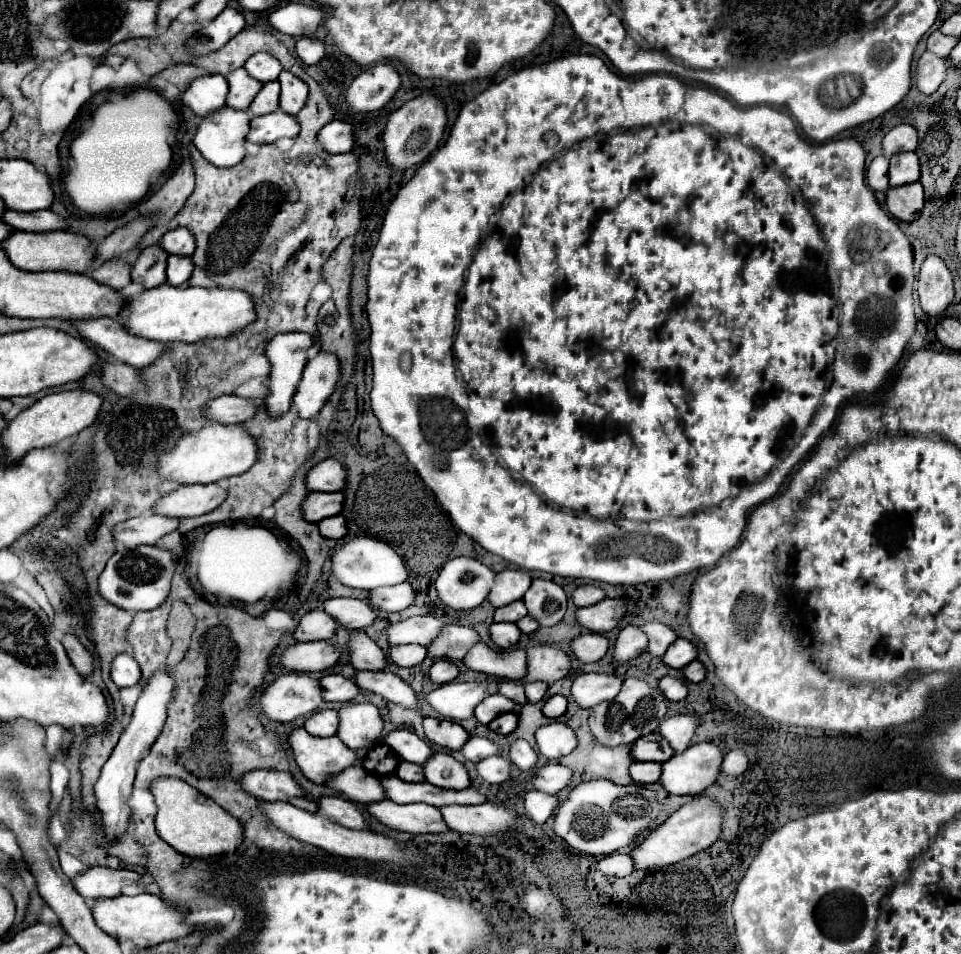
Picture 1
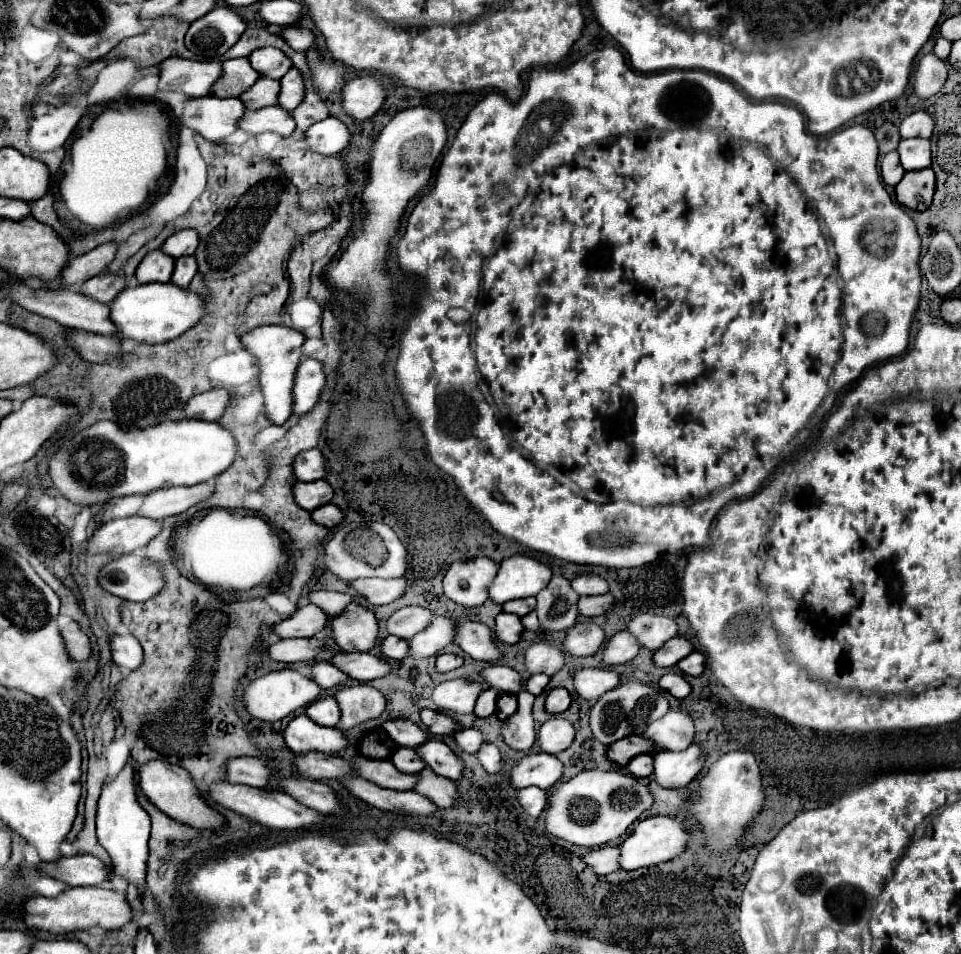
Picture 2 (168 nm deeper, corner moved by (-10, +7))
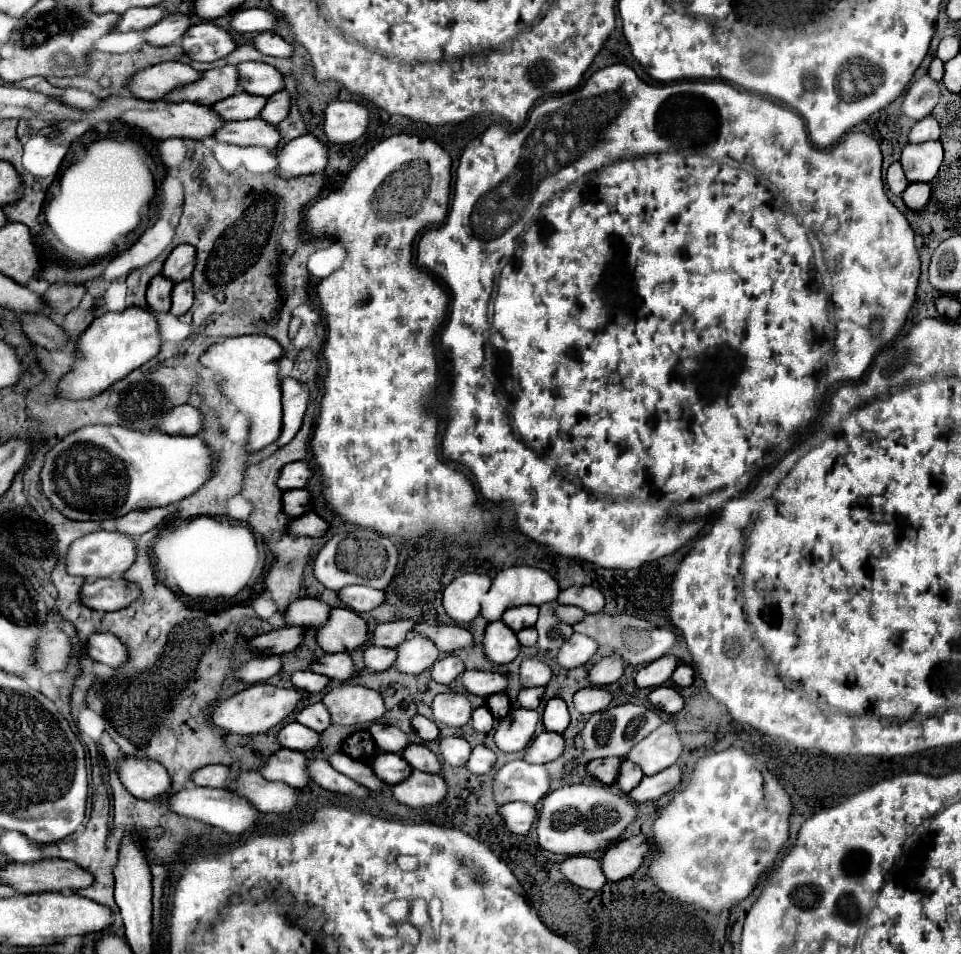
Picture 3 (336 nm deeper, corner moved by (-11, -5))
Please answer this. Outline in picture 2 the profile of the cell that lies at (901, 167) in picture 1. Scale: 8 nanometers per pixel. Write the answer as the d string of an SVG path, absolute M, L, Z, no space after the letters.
M927 138L901 140L897 152L905 170L923 170L931 166L931 142Z

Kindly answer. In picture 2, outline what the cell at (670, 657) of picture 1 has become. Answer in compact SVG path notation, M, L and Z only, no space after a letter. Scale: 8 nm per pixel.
M675 636L671 638L669 642L665 642L663 648L655 650L653 654L653 664L655 666L675 666L683 656L691 654L693 652L693 646L687 638L681 638L681 636Z

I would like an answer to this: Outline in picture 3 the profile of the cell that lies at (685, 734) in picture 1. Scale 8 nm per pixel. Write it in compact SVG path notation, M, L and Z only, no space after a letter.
M664 722L650 736L646 736L638 746L634 746L628 754L628 760L638 764L646 776L652 776L672 764L682 756L684 744L678 736L674 724Z

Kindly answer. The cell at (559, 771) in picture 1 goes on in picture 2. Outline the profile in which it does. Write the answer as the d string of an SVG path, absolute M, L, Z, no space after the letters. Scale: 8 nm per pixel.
M547 752L525 754L509 772L509 782L513 788L537 786L549 790L563 776L563 764Z

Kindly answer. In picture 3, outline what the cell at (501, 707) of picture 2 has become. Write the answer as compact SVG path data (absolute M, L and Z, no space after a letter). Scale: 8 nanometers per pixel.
M492 694L492 696L488 696L486 698L486 706L490 708L490 712L492 712L492 716L496 720L506 718L508 712L510 712L510 700L508 700L506 694Z

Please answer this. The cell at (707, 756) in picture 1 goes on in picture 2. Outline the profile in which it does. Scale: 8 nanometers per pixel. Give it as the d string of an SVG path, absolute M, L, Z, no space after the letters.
M691 744L683 752L657 752L653 758L653 778L663 788L687 786L705 764L705 754L697 744Z

